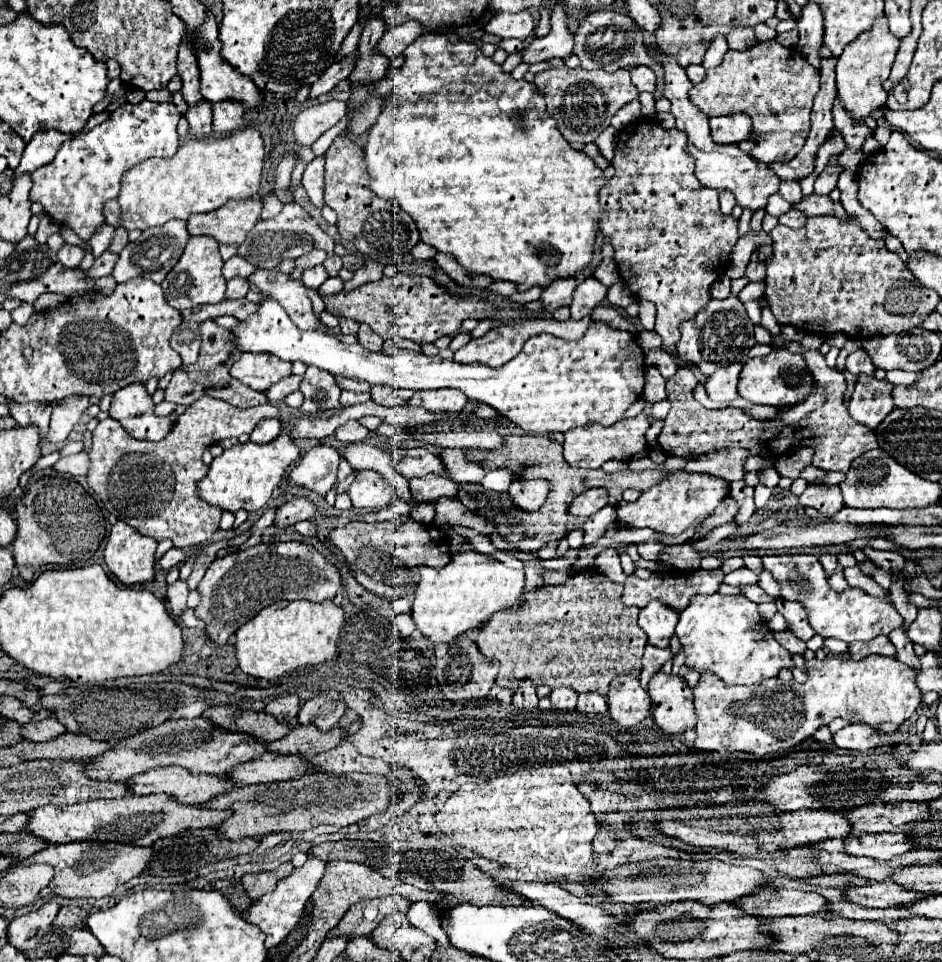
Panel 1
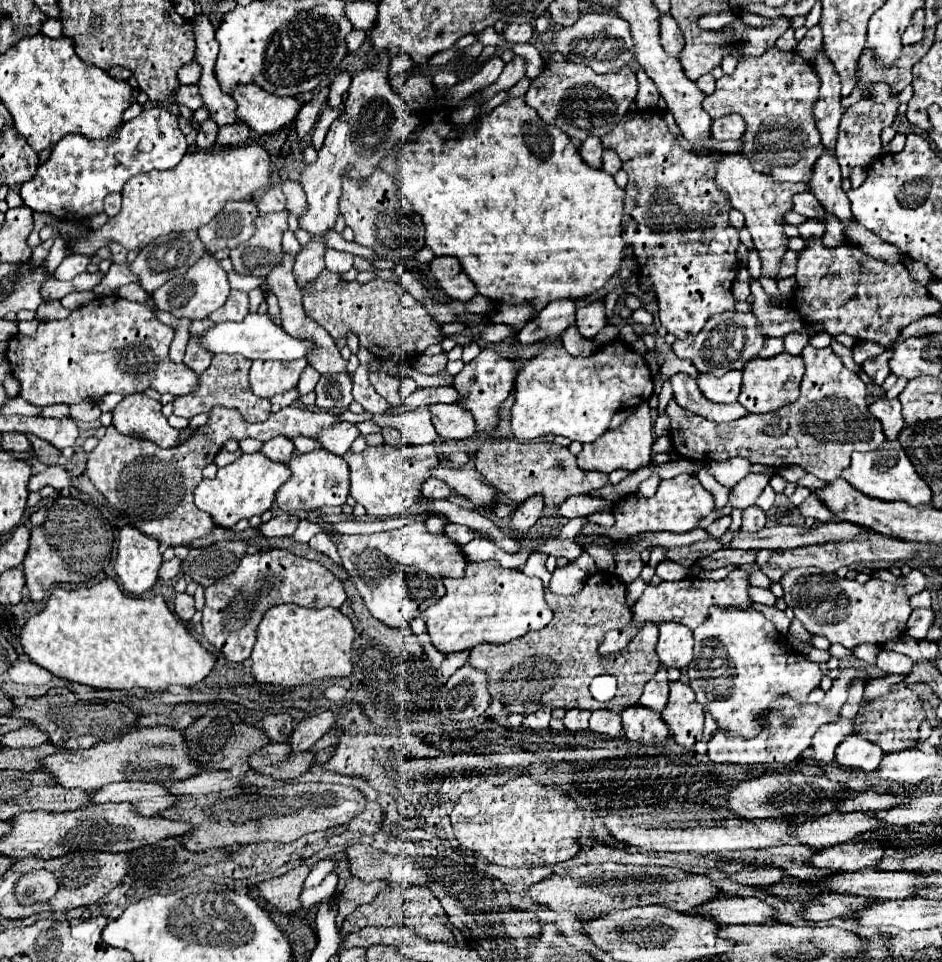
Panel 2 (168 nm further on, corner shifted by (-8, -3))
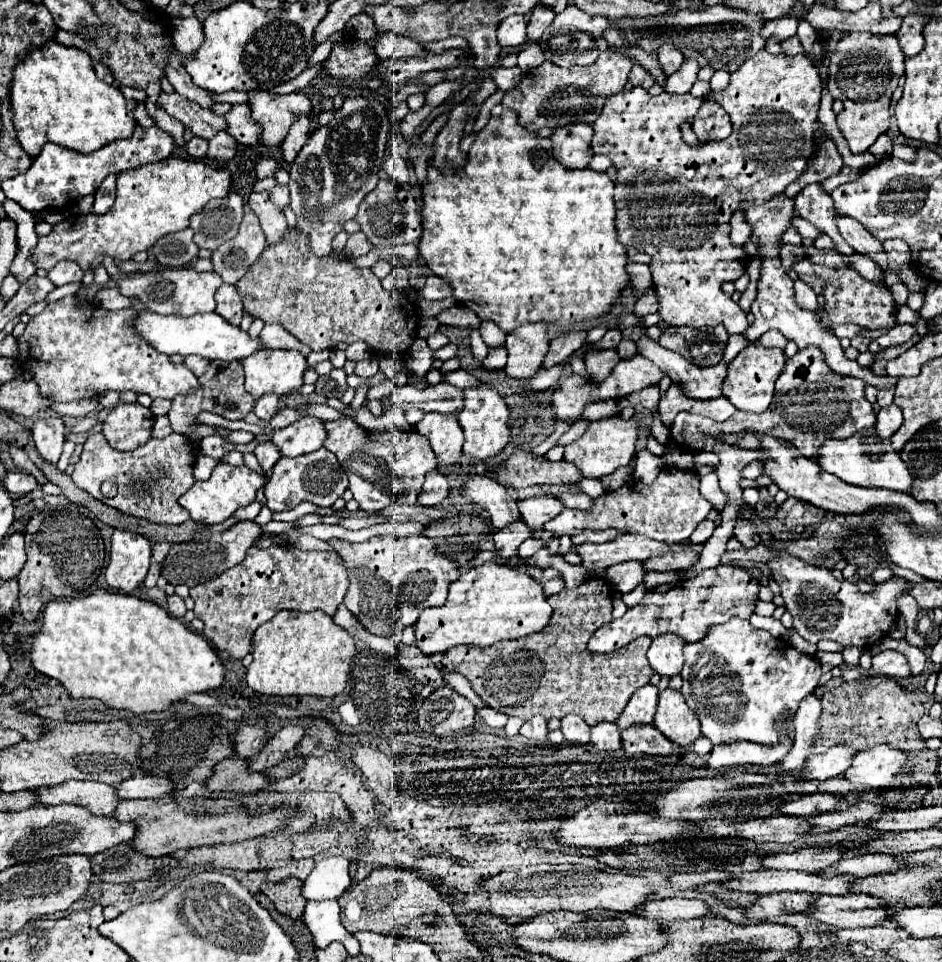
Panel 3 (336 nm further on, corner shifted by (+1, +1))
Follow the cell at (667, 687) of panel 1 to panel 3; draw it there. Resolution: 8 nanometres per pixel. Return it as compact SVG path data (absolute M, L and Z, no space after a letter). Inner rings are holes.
M664 689L658 699L654 727L678 747L688 747L700 737L696 713L686 705L680 691Z

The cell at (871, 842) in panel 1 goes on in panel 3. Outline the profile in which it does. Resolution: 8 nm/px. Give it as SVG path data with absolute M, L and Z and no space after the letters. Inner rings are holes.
M804 847L794 853L772 853L762 859L764 869L794 869L804 873L816 873L832 863L840 861L842 849L840 847L828 847L828 849L814 849Z

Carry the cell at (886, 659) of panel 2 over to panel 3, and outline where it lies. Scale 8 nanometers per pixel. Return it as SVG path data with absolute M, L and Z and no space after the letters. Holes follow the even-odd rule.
M882 651L872 657L872 669L868 675L886 675L886 677L910 677L912 671L908 667L908 661L902 653L898 651Z

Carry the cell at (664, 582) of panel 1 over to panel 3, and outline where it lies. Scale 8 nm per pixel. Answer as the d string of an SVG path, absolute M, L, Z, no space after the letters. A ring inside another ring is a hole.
M720 563L714 569L698 573L694 579L682 581L682 585L676 585L666 593L646 593L638 607L628 609L620 619L612 619L610 623L600 627L592 635L588 649L592 653L610 653L614 649L620 649L622 645L628 645L636 637L646 635L654 639L664 633L674 633L688 643L700 641L702 637L706 637L706 629L710 629L710 625L726 623L732 617L750 619L758 601L758 587L760 583L750 571Z

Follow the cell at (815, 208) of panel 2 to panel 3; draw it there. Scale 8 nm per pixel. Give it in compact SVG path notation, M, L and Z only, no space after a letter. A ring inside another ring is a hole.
M820 183L806 185L798 195L796 195L796 213L816 225L818 229L826 231L836 245L836 250L843 255L850 256L855 251L846 243L838 233L838 227L834 225L834 205L830 193L824 191Z

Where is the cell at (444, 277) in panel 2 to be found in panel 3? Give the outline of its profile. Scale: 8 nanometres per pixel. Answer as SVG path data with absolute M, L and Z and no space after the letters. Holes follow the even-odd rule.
M430 275L430 277L426 279L426 285L418 291L418 295L420 295L420 299L436 301L436 299L450 297L450 295L452 295L452 289L450 289L450 285L448 285L444 279L440 279L440 277L436 277L436 275Z

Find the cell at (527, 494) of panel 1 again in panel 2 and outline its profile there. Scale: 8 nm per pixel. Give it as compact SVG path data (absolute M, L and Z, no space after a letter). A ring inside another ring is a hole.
M535 495L535 497L531 497L531 499L523 501L523 503L519 503L517 509L515 509L515 513L513 513L513 519L511 519L511 529L515 533L529 531L535 525L535 521L541 517L543 507L545 507L545 503L543 503L543 499L539 495Z

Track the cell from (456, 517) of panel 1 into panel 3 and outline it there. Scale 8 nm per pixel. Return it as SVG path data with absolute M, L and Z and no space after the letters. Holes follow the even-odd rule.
M622 535L614 541L600 543L600 545L592 545L592 543L574 545L572 551L576 551L582 557L582 565L588 571L604 571L616 563L624 563L632 559L644 561L644 557L648 559L650 555L664 555L666 551L670 551L670 547L642 535Z

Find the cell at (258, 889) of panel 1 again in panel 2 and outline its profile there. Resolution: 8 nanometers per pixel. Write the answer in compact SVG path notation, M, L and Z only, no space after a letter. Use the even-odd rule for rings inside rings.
M301 865L299 869L291 869L281 877L273 877L267 881L261 881L257 885L261 897L275 905L281 913L293 913L301 909L299 893L303 889L303 883L309 875L309 867Z

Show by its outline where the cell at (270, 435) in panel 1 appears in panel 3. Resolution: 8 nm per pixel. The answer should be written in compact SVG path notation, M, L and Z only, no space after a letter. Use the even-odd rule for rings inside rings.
M260 443L254 449L254 455L256 455L256 459L258 459L258 463L266 475L270 475L274 463L280 459L280 451L272 443Z

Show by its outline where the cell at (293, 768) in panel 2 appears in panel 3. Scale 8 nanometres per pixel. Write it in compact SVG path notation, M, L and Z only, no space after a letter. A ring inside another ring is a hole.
M228 757L214 767L214 773L206 781L206 789L212 793L256 793L264 791L268 779L264 773L248 773L248 763Z

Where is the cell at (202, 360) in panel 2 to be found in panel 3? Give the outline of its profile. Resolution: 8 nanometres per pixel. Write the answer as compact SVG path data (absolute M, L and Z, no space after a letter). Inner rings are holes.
M190 355L190 357L186 357L186 361L184 361L184 365L196 375L196 377L200 377L204 371L206 371L206 367L208 367L208 359L204 359L204 357L194 357L194 355Z

